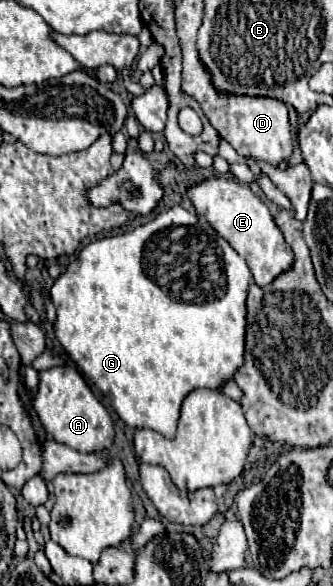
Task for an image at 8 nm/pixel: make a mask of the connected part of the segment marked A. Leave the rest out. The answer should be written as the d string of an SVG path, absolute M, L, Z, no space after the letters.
M73 365L39 371L39 387L33 393L33 409L37 411L47 435L71 449L77 449L81 453L95 453L113 443L115 431L107 409L93 395L93 391Z

